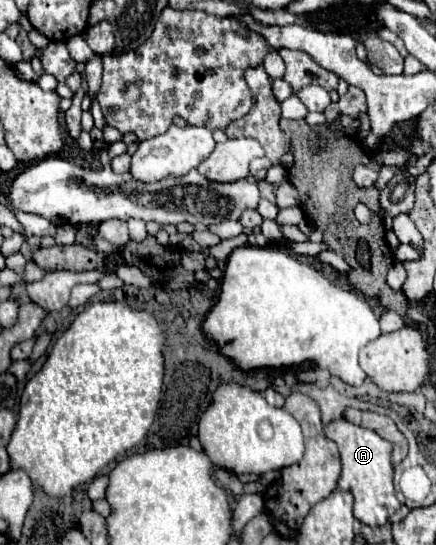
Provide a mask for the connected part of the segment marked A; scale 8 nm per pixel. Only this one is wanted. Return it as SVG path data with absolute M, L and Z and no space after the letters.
M334 419L324 429L326 437L332 439L342 457L342 475L338 487L350 491L354 495L354 517L370 527L384 525L388 517L400 507L392 485L392 443L382 439L378 433L364 429L360 425L352 425L346 419Z

